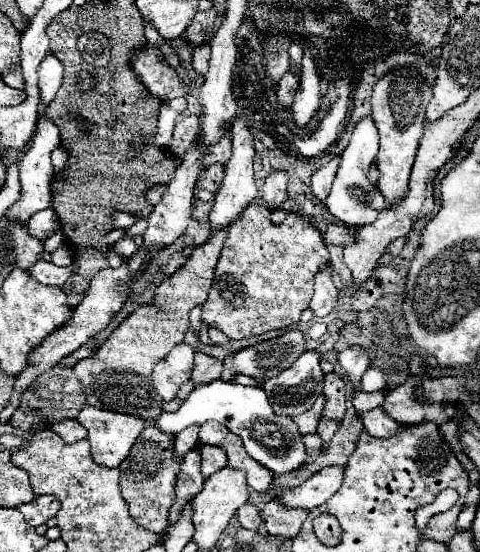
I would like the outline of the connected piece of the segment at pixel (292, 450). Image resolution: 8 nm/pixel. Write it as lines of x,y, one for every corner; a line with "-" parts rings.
221,379
197,385
191,391
191,395
183,401
179,411
159,415
159,419
155,419
155,425
163,433
177,435
191,425
205,425
207,421
223,423
231,433
239,435
243,439
245,451
273,473
281,475
281,473
295,471
305,461
303,437
299,435
297,425
291,421
291,417
279,419
273,413
271,403
267,401
267,395
261,387
245,387
245,385
237,385

